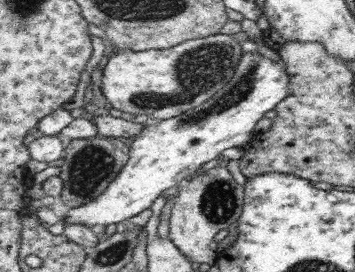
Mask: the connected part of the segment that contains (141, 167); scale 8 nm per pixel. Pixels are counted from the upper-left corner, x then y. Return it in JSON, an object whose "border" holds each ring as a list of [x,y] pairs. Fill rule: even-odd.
{"border":[[[246,53],[241,58],[238,68],[229,83],[195,109],[190,109],[170,119],[163,119],[144,125],[142,131],[135,137],[130,145],[129,159],[124,169],[118,173],[97,198],[88,200],[78,207],[70,208],[64,216],[65,223],[76,223],[89,226],[95,230],[103,229],[110,223],[126,223],[127,219],[138,215],[144,209],[150,209],[152,203],[162,195],[162,191],[170,187],[181,186],[186,182],[186,177],[192,176],[202,165],[216,159],[224,149],[230,147],[246,147],[246,144],[254,139],[254,125],[264,117],[267,111],[275,110],[276,105],[288,97],[288,85],[290,85],[288,72],[284,62],[275,63],[258,54]]]}

